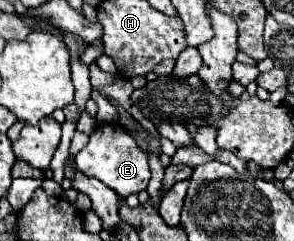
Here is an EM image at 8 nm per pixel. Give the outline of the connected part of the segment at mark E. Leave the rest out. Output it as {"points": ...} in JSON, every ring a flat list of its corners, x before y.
{"points":[[100,124,90,134,88,144,74,156,76,166,86,176,98,178,102,184,112,188,118,196,126,198,130,194,138,194,146,190,150,180,150,166,148,166,148,154,142,152,134,138,120,126,120,124]]}

